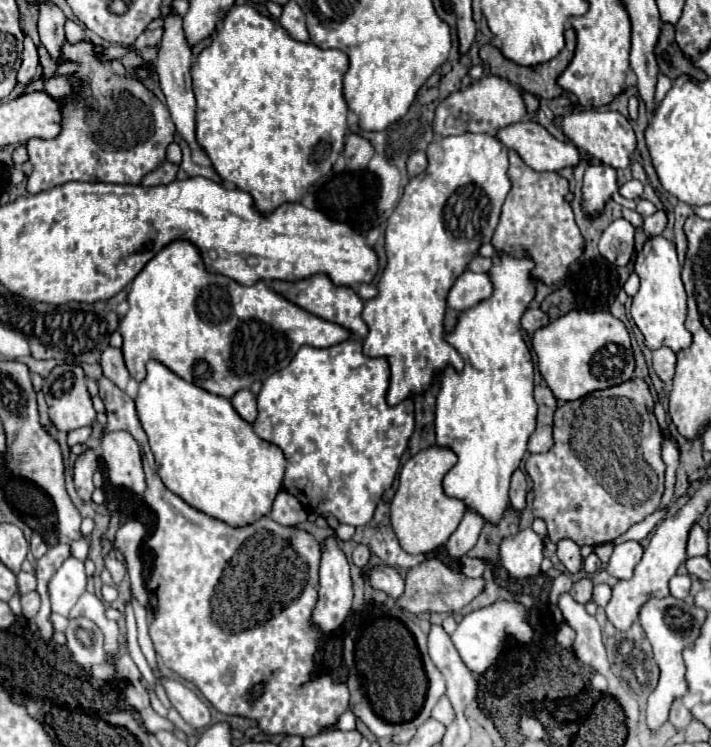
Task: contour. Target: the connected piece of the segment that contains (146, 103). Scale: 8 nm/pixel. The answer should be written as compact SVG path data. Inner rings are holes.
M65 41L59 57L51 57L43 45L37 47L45 77L41 91L63 103L63 109L61 133L55 139L27 141L29 161L33 165L33 173L27 179L29 193L49 191L67 181L139 185L149 171L165 161L165 149L175 135L167 107L141 81L129 77L119 59L101 61L95 47L91 41ZM61 63L77 63L79 69L57 75ZM71 79L79 79L81 85L73 87Z

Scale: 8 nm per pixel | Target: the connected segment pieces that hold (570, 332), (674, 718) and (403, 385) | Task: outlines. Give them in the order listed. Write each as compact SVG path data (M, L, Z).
M569 311L533 335L533 349L543 379L561 401L575 401L591 391L621 385L635 371L629 331L621 319L605 311Z
M675 699L675 701L671 703L669 721L671 721L677 729L685 729L685 727L693 721L693 715L691 715L691 711L685 707L685 701L683 701L683 699Z
M463 133L453 137L441 137L427 147L427 169L409 179L397 209L387 219L385 229L385 253L387 265L377 283L377 295L363 307L363 321L369 327L369 335L363 341L363 351L369 357L385 357L391 365L391 385L387 403L397 405L411 393L423 393L437 371L445 371L449 363L461 371L461 355L455 347L445 343L443 319L445 319L445 291L453 287L453 279L467 269L467 263L475 257L483 243L489 243L497 227L501 205L511 189L507 177L507 147L489 133Z

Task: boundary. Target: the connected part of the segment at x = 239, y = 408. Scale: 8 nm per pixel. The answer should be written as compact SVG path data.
M241 389L237 391L237 395L231 397L231 403L235 407L235 411L247 421L253 423L257 417L257 397L249 391L249 389Z

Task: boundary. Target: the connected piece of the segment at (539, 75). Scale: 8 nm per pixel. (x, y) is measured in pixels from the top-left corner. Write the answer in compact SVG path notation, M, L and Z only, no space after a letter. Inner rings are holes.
M567 25L563 51L555 59L551 59L549 63L543 63L539 67L517 65L517 63L505 59L503 53L497 47L493 47L493 45L483 45L479 55L481 55L483 63L489 65L493 75L515 83L515 85L519 85L521 89L525 89L525 91L529 91L533 95L539 95L543 99L553 99L553 97L563 95L563 89L557 83L557 79L565 71L569 61L573 59L575 41L577 41L575 39L575 29Z

